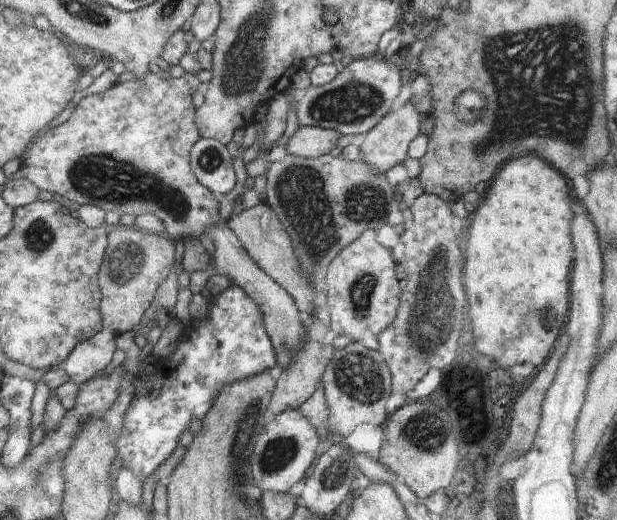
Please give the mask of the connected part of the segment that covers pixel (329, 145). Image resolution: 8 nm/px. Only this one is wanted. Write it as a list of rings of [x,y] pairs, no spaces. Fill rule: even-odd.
[[[300,126],[286,145],[287,153],[299,158],[317,158],[330,154],[340,137],[341,133],[333,129]]]

